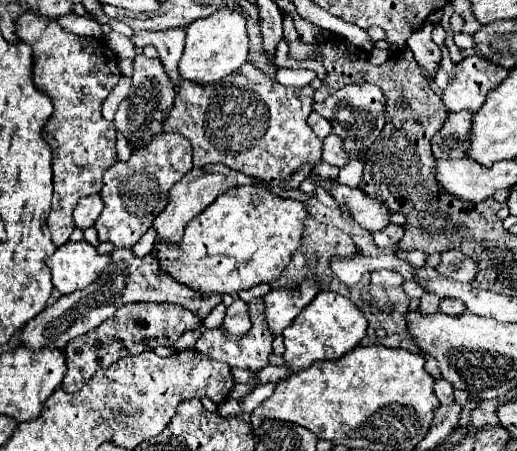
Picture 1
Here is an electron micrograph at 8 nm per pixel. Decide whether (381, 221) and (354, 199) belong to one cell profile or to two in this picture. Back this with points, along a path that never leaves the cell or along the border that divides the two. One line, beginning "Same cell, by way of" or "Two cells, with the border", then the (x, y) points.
Same cell, by way of (369, 210)

